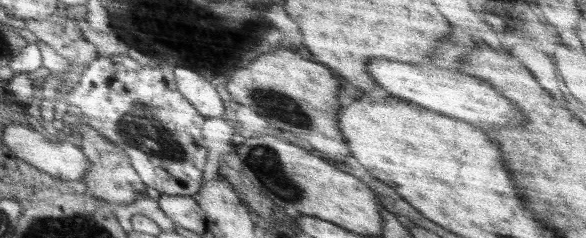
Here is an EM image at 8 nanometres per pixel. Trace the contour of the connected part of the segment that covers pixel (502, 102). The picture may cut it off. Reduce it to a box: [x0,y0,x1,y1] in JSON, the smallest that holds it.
[367,58,524,128]

